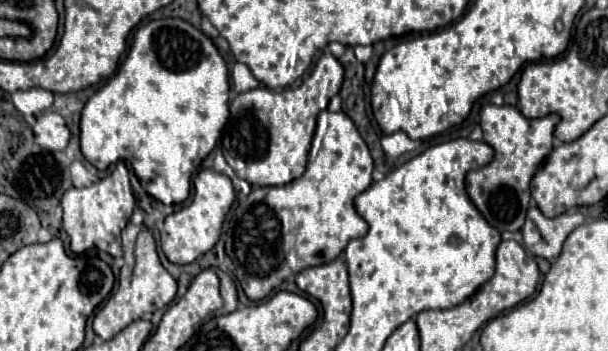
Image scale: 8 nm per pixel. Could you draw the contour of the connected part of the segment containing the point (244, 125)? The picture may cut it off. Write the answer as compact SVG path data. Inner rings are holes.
M322 55L310 77L306 77L298 87L272 91L258 87L238 95L230 103L230 119L224 127L222 153L226 163L234 169L238 179L260 187L282 187L298 179L308 161L308 151L312 135L316 129L316 117L342 87L344 69L336 57Z

